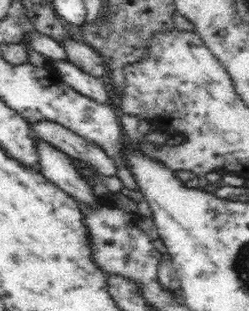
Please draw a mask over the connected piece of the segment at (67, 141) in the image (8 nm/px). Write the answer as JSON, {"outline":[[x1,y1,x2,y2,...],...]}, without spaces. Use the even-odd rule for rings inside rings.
{"outline":[[43,120,32,123,31,130,35,136,48,141,54,148,61,150,73,159,83,160,92,165,99,174,103,174,105,177,117,176,117,165,105,150,61,124]]}

